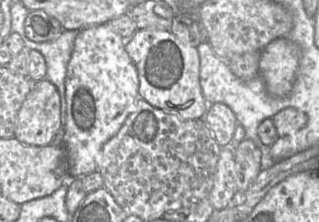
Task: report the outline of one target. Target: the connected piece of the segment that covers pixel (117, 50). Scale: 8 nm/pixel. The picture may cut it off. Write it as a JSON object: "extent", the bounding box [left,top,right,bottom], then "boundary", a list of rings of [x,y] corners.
{"extent":[63,23,139,177],"boundary":[[[110,23],[81,29],[75,38],[65,81],[67,108],[63,146],[70,177],[82,177],[98,170],[102,146],[120,130],[134,110],[139,97],[139,77],[137,68],[126,51],[126,40],[113,30]]]}

